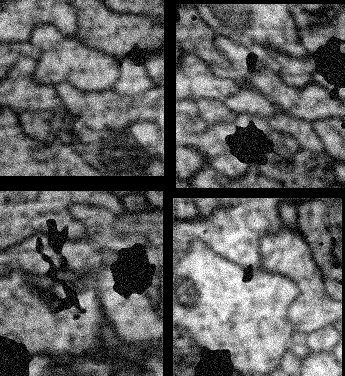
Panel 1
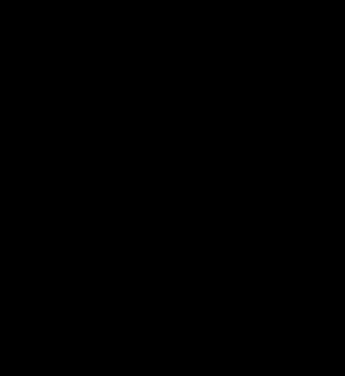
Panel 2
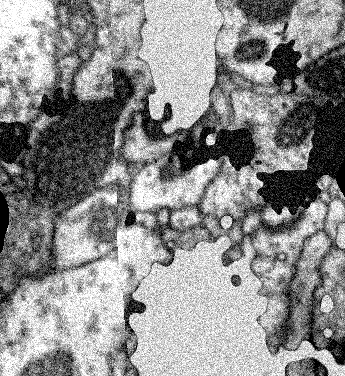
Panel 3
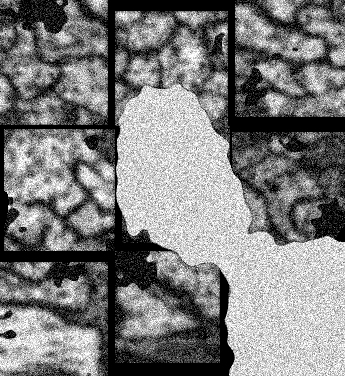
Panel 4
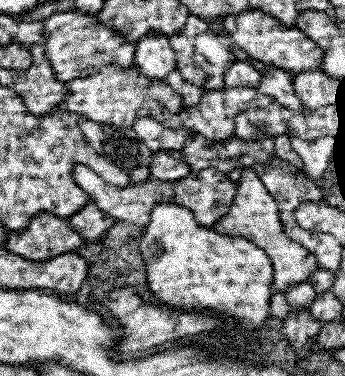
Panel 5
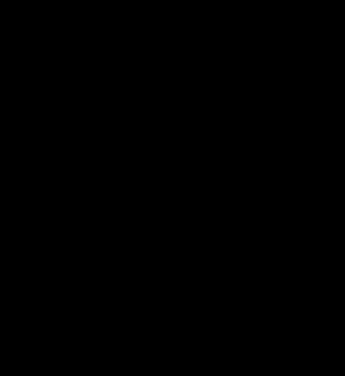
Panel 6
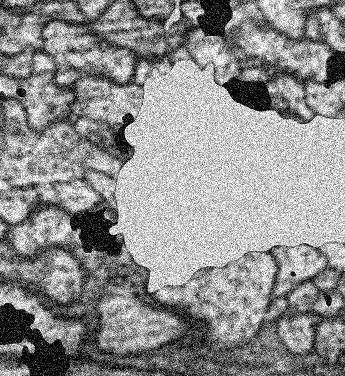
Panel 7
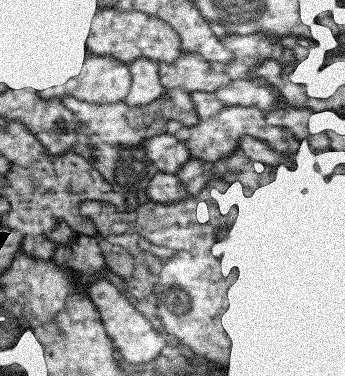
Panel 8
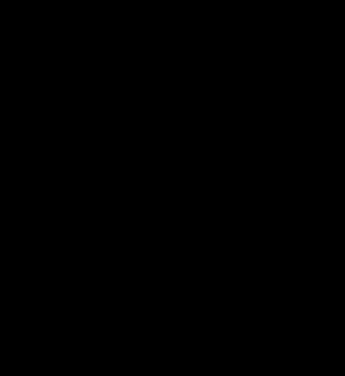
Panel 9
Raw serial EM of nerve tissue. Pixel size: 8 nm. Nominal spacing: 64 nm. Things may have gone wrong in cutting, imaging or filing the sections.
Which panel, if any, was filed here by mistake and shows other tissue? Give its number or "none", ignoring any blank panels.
3

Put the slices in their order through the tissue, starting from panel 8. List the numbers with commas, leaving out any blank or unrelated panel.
8, 1, 7, 4, 5

